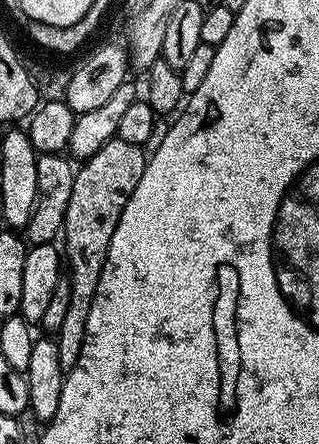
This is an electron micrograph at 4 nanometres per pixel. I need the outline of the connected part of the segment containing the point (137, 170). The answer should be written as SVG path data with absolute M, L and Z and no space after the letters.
M113 137L84 165L75 170L76 178L66 207L66 219L62 230L62 253L66 258L66 279L70 283L70 303L66 307L66 319L62 319L60 332L54 340L58 347L60 365L74 367L72 357L78 359L86 335L86 318L90 315L90 303L94 291L98 291L98 279L110 251L110 239L114 239L114 227L122 219L122 211L142 179L146 164L145 150L134 143L126 143L120 137Z

